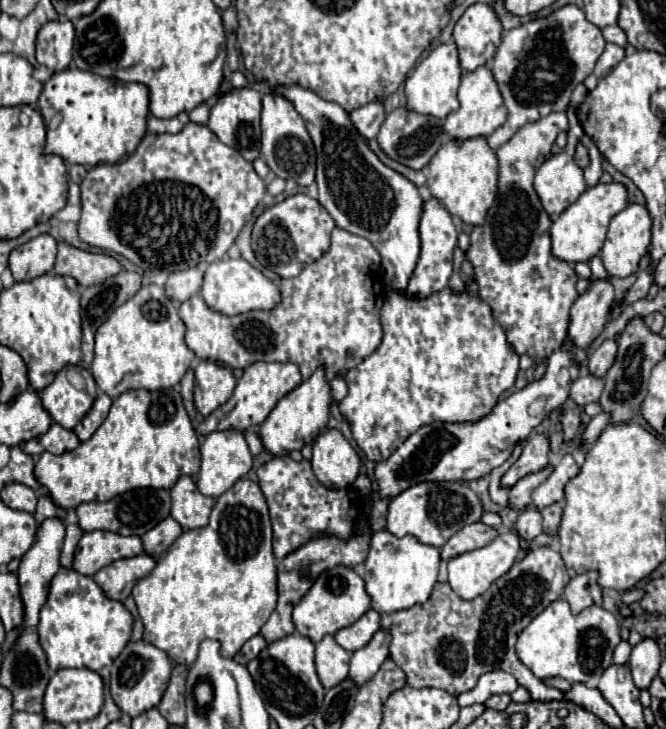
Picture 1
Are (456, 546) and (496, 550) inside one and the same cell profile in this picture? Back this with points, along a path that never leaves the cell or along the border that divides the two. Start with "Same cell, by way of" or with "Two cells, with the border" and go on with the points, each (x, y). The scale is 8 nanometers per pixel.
Two cells, with the border (446, 564), (451, 559), (463, 555), (463, 553), (485, 547), (485, 545), (488, 545), (495, 539), (498, 532)

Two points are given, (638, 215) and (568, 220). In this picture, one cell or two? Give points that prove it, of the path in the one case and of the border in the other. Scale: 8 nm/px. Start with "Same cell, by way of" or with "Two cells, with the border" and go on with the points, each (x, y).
Two cells, with the border (600, 254), (611, 219), (617, 213), (623, 211), (628, 203)

